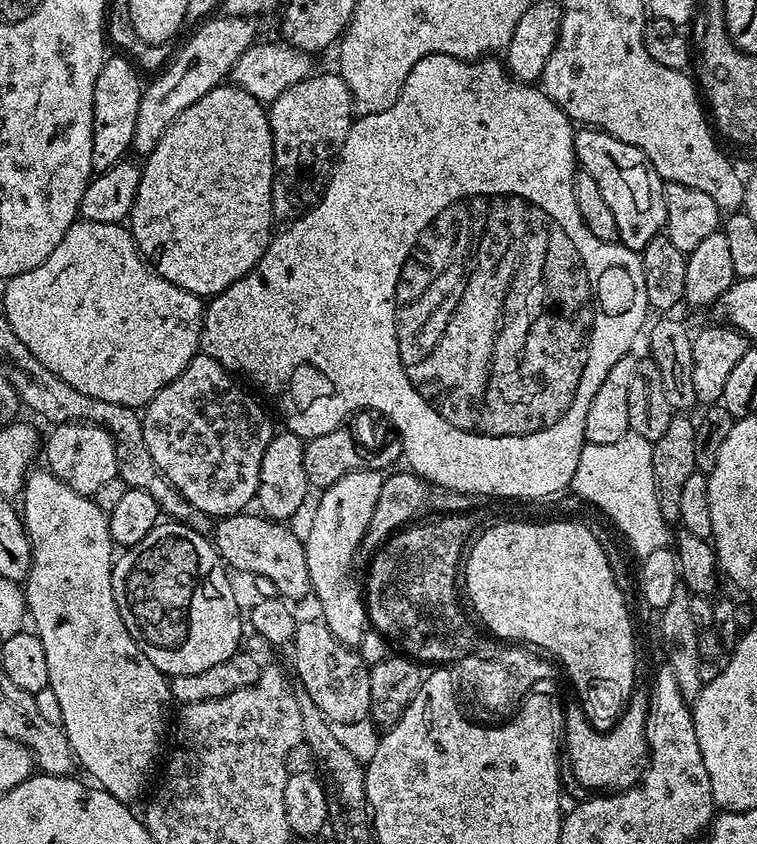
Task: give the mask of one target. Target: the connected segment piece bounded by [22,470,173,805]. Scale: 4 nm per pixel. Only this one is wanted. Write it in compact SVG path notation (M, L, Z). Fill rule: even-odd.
M47 470L36 471L29 471L22 493L22 501L24 500L24 508L22 504L22 519L32 543L32 565L28 571L27 580L23 581L22 584L24 600L28 603L30 624L36 636L42 642L42 646L46 649L46 666L50 669L48 687L54 690L55 697L58 698L63 720L62 727L66 738L70 742L70 746L74 750L79 767L81 769L85 768L96 779L93 781L103 788L105 792L109 792L111 796L118 798L123 804L131 805L133 803L132 800L138 799L143 794L144 787L147 786L148 779L151 778L152 771L156 768L156 759L160 756L160 747L164 744L164 735L167 732L169 735L170 732L168 704L171 705L173 703L170 680L163 672L159 672L156 669L154 662L150 662L150 658L146 658L146 654L142 654L138 642L134 642L130 630L126 630L126 626L122 622L122 614L118 610L118 602L114 598L114 586L112 585L114 545L112 535L108 529L106 513L98 508L92 498L70 490L70 486L63 484L53 472Z

